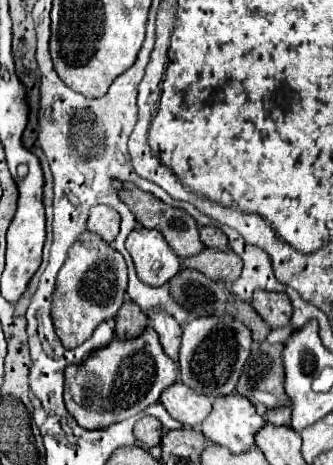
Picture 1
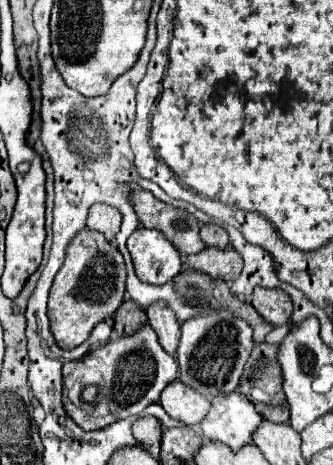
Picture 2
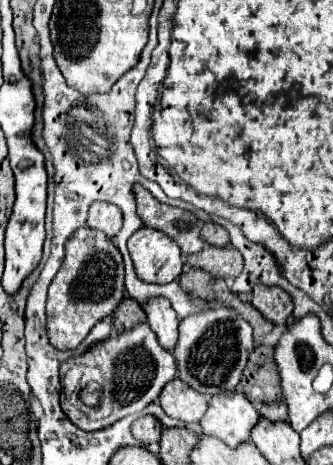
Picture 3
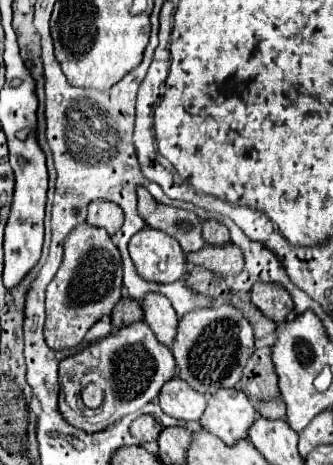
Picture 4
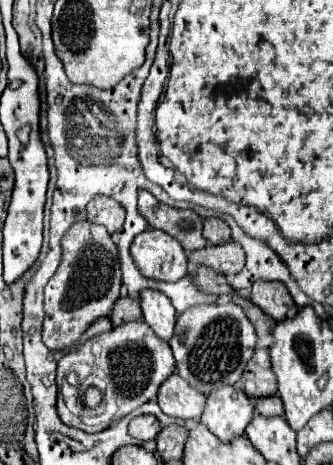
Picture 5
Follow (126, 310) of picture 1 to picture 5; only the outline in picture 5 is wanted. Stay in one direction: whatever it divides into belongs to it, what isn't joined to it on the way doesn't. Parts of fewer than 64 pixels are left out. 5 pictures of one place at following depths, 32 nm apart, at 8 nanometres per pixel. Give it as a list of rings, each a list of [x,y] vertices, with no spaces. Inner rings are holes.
[[[118,298],[112,310],[112,324],[118,326],[122,322],[130,322],[130,320],[138,320],[140,318],[140,302],[132,300],[132,298]]]

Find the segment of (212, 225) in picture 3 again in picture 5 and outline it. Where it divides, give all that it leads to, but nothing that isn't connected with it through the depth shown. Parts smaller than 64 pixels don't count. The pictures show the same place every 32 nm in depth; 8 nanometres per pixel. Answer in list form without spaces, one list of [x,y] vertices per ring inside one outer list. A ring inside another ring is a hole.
[[[206,218],[204,220],[204,238],[210,244],[224,244],[230,240],[230,228],[222,218]]]

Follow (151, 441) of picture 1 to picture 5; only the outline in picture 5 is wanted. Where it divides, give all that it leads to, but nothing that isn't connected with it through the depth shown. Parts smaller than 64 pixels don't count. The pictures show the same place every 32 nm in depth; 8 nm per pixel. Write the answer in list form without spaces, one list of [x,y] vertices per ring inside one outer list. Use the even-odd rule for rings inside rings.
[[[136,416],[132,418],[130,426],[128,426],[128,432],[140,440],[140,442],[146,442],[146,440],[154,440],[160,432],[160,422],[154,418],[154,416]]]

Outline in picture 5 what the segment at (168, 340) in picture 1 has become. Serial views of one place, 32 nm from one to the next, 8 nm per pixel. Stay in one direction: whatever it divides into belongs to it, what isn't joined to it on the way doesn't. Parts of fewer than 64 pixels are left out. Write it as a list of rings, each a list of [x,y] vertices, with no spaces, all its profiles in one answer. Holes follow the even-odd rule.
[[[142,290],[140,292],[140,306],[146,324],[164,340],[172,338],[174,324],[176,324],[176,310],[170,304],[168,296],[158,290]]]

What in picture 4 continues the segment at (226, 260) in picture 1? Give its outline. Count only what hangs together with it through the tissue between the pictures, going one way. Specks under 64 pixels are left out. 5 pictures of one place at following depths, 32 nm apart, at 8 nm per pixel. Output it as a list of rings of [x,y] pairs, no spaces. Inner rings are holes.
[[[232,242],[224,246],[204,246],[202,250],[188,254],[186,260],[198,266],[206,266],[220,276],[236,276],[244,268],[242,250]]]

